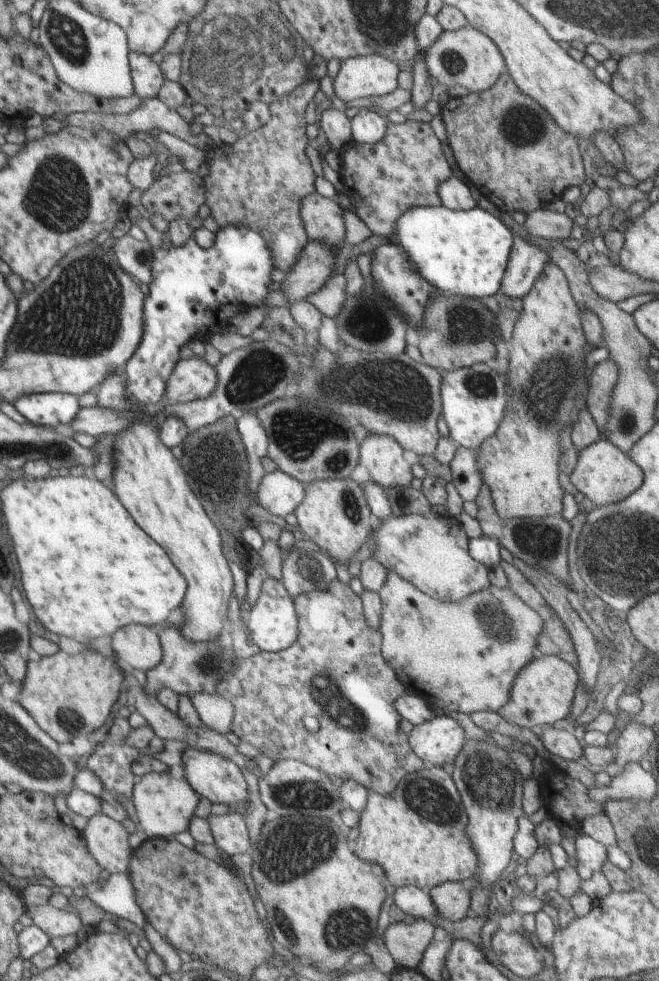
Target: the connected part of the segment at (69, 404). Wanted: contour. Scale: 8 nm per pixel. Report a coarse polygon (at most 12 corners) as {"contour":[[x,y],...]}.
{"contour":[[70,393],[22,395],[14,408],[28,423],[70,424],[80,404]]}

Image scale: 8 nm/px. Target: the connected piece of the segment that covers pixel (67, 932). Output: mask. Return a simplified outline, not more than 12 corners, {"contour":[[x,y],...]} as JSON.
{"contour":[[53,905],[25,906],[50,939],[84,928],[77,912]]}

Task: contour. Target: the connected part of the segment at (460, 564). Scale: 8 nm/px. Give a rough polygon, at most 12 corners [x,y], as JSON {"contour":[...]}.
{"contour":[[409,514],[374,532],[374,558],[425,595],[488,589],[456,517]]}

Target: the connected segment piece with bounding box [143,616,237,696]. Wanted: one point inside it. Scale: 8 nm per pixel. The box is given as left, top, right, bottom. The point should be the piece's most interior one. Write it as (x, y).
(188, 668)

